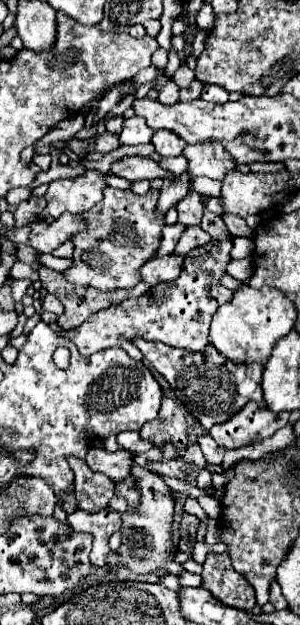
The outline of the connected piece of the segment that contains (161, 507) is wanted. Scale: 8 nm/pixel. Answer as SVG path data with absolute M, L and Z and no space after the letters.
M132 465L130 475L136 477L136 489L140 491L140 505L136 509L126 509L122 513L122 545L118 551L110 551L106 557L108 567L128 567L136 575L150 575L150 573L168 573L168 575L182 575L182 565L174 563L174 555L178 547L172 541L172 515L174 515L174 501L168 497L168 485L152 471Z

